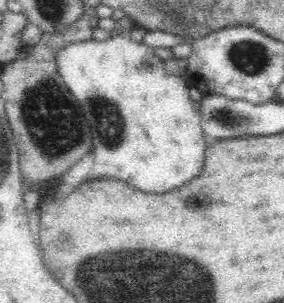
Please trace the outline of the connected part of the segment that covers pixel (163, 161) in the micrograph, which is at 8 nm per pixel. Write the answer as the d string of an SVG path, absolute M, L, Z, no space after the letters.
M130 33L118 34L109 40L98 42L88 41L84 43L74 43L65 47L58 56L58 64L60 64L60 74L64 78L67 88L75 95L75 98L80 102L83 114L86 121L92 127L92 137L94 137L94 155L96 155L96 163L90 171L90 179L100 179L100 175L104 177L114 177L130 187L136 187L144 193L158 193L164 195L182 189L184 185L190 185L196 177L202 175L204 167L206 167L206 153L208 153L210 143L207 140L202 126L200 125L200 118L198 115L198 103L192 100L189 96L188 88L181 77L175 77L174 74L167 72L164 62L154 53L153 48L145 44L138 44L130 38Z

